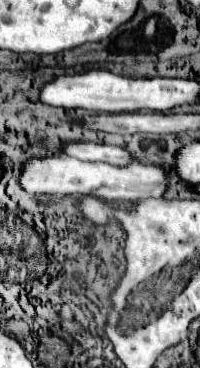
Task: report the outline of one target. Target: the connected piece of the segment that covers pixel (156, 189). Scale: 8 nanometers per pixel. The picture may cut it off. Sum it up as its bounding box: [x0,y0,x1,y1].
[20,156,168,200]

